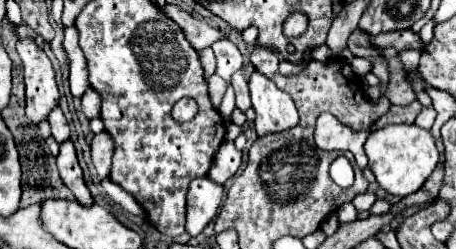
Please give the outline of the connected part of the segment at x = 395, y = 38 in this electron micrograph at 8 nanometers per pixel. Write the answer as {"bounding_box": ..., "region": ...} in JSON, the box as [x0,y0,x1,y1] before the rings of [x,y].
{"bounding_box":[370,30,422,52],"region":[[[398,30],[398,32],[386,32],[386,34],[378,34],[374,38],[370,38],[372,46],[374,48],[396,48],[396,52],[402,52],[402,50],[420,50],[422,48],[422,42],[418,38],[418,34],[414,34],[412,30]]]}

